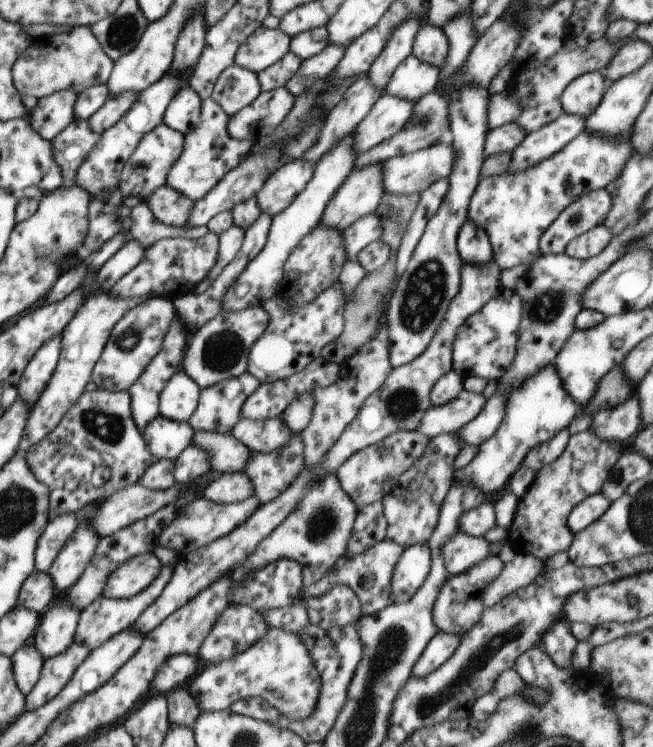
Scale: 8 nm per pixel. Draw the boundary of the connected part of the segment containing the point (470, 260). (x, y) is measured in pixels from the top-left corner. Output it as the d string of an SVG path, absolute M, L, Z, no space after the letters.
M468 220L458 233L457 249L463 264L481 266L493 260L493 248L487 235Z

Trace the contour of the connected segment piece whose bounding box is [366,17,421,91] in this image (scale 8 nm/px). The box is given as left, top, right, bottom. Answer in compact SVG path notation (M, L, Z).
M419 17L406 19L387 40L384 50L368 69L367 79L380 91L386 90L389 78L398 65L412 55L416 33L420 26Z

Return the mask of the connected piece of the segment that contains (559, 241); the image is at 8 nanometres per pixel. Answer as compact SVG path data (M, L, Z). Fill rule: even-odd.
M604 189L583 194L567 206L540 237L542 255L557 255L577 236L604 224L612 208L612 195Z

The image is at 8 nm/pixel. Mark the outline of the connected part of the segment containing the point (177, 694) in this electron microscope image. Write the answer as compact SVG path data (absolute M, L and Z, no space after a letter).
M182 686L168 693L167 698L170 726L193 728L198 715L201 713L188 686Z

